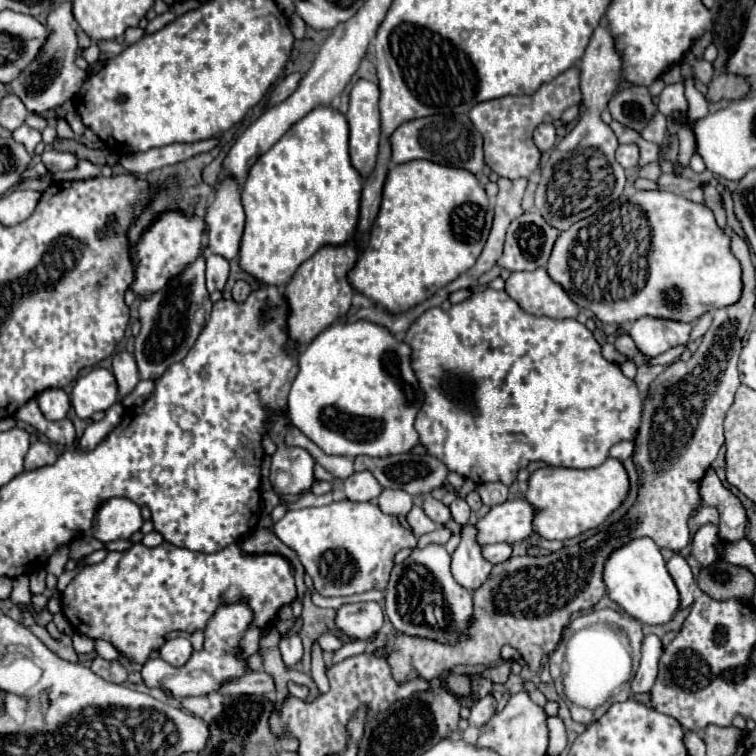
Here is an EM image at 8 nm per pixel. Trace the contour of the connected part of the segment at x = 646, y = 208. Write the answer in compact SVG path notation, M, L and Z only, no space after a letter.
M662 189L622 195L622 201L614 201L612 209L602 209L560 233L548 261L548 273L576 305L590 309L602 323L616 325L636 321L644 315L694 323L712 309L738 303L742 295L740 261L732 255L730 235L716 225L714 213L704 203L694 203Z

